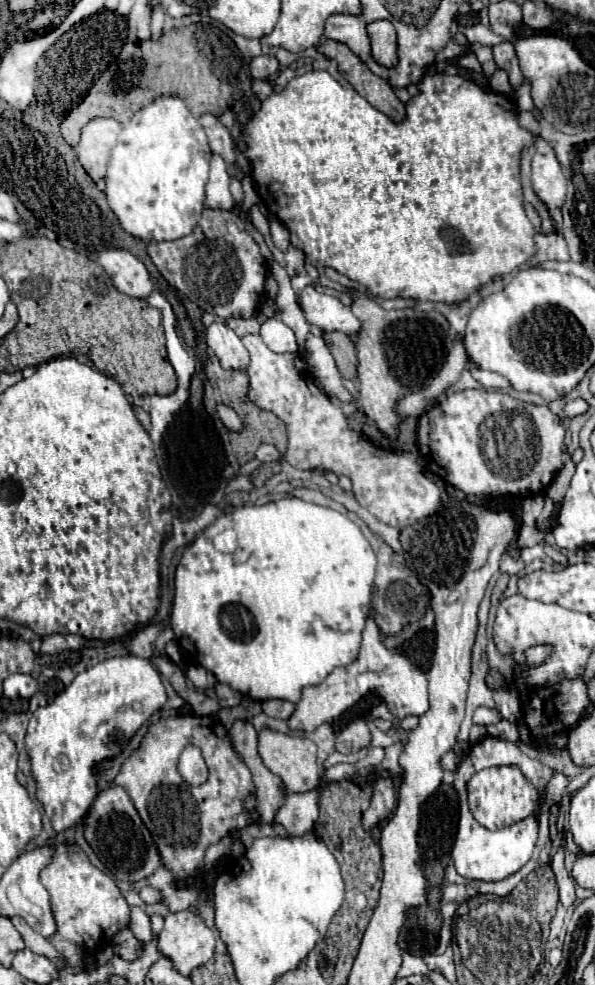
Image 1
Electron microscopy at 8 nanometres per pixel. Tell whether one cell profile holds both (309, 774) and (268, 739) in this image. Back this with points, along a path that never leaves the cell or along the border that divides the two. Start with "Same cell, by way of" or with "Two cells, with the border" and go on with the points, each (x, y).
Same cell, by way of (301, 765)

